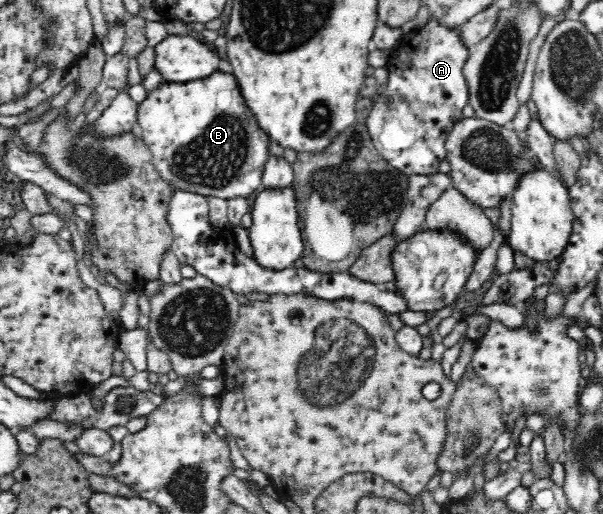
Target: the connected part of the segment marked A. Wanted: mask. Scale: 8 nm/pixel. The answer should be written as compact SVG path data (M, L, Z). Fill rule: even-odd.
M429 19L422 29L403 34L398 45L390 51L386 65L386 89L373 98L373 109L367 117L368 131L375 149L386 159L390 168L407 176L439 173L439 165L447 155L445 141L463 117L461 110L468 104L467 80L462 72L468 57L469 50L460 40L457 28L445 29L433 19Z

